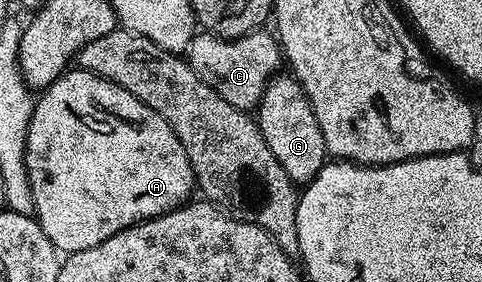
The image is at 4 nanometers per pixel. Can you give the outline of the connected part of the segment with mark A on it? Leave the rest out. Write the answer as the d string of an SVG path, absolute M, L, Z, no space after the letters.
M83 68L72 69L65 69L53 82L48 83L43 93L35 99L32 107L32 119L28 125L28 135L26 136L26 172L36 205L34 217L39 222L42 232L46 232L46 236L50 236L56 249L68 254L86 248L94 248L98 244L102 244L102 240L122 232L127 226L135 226L136 223L144 222L147 218L156 218L159 214L170 213L177 206L185 205L190 198L188 193L194 190L194 179L190 160L186 156L186 148L182 148L178 136L174 136L174 128L170 128L170 124L166 120L162 120L162 116L158 116L158 112L154 112L154 108L142 104L142 100L138 100L138 96L126 92L126 88L114 84L108 78L100 78L97 74L92 74Z

